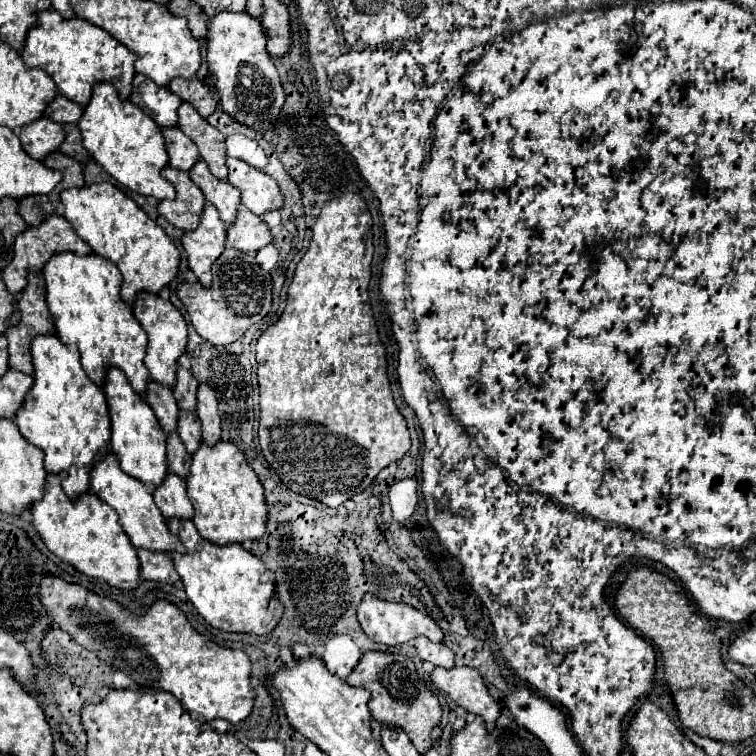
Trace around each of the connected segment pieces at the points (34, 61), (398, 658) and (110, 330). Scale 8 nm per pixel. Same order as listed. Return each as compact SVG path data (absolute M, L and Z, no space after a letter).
M54 10L38 12L38 22L26 34L24 48L20 56L28 68L42 68L54 82L60 94L68 100L84 106L92 92L92 84L106 80L112 82L118 90L118 96L126 100L132 92L134 78L134 60L136 54L130 52L124 44L112 38L102 28L84 22L82 18L62 18Z
M364 652L346 680L352 686L362 686L372 692L368 708L378 722L404 730L418 752L426 754L426 750L432 746L430 732L440 722L442 708L438 698L418 680L416 666L410 658L394 652Z
M58 252L42 268L46 282L46 302L54 318L56 334L64 344L76 344L82 356L82 368L92 382L102 386L104 368L120 368L132 388L142 394L150 376L144 366L146 332L132 314L132 308L120 298L120 272L104 256L76 256Z

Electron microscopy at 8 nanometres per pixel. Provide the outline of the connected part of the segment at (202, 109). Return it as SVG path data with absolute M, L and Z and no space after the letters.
M174 78L168 84L168 90L178 94L184 102L190 102L202 118L208 118L216 110L216 100L212 100L212 94L208 86L204 86L196 78Z

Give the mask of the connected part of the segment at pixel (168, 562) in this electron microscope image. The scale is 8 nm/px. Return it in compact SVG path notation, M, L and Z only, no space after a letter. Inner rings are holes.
M138 548L138 560L140 560L140 576L146 580L166 584L174 584L180 580L174 570L172 558L166 552L152 552L146 548Z

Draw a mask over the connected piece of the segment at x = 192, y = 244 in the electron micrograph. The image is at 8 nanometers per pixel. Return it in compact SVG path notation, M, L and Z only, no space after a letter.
M206 202L200 212L200 224L182 236L182 246L188 254L188 266L198 280L208 288L212 284L212 262L224 250L226 224L218 218L216 208Z

